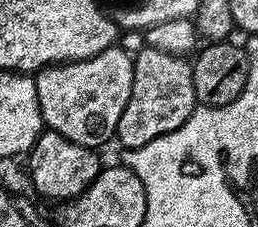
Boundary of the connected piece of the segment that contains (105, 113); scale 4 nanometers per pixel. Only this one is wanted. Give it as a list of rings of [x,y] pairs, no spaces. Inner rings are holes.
[[[121,47],[105,49],[100,55],[92,55],[79,61],[64,61],[60,65],[48,65],[39,69],[34,82],[40,99],[40,115],[46,129],[72,139],[84,147],[97,150],[105,141],[113,142],[118,132],[120,115],[128,107],[132,95],[134,58]]]

